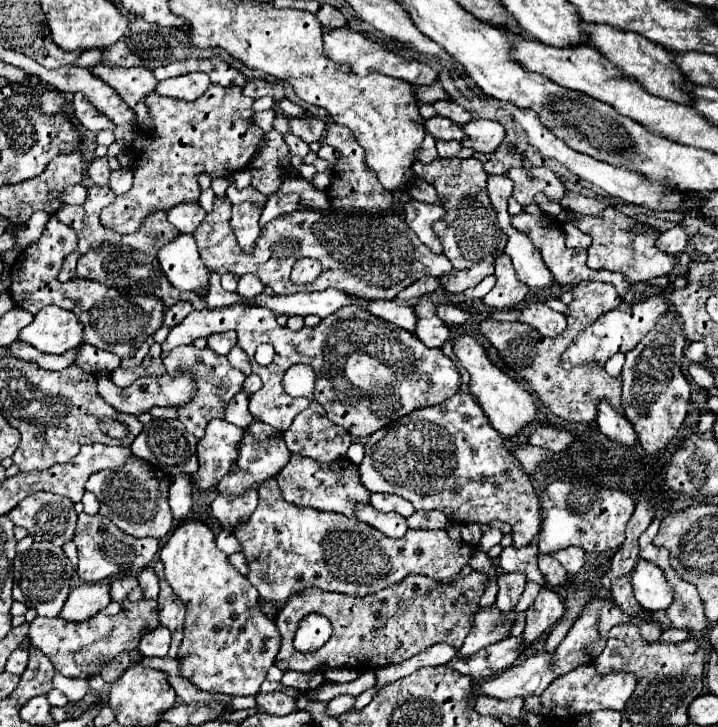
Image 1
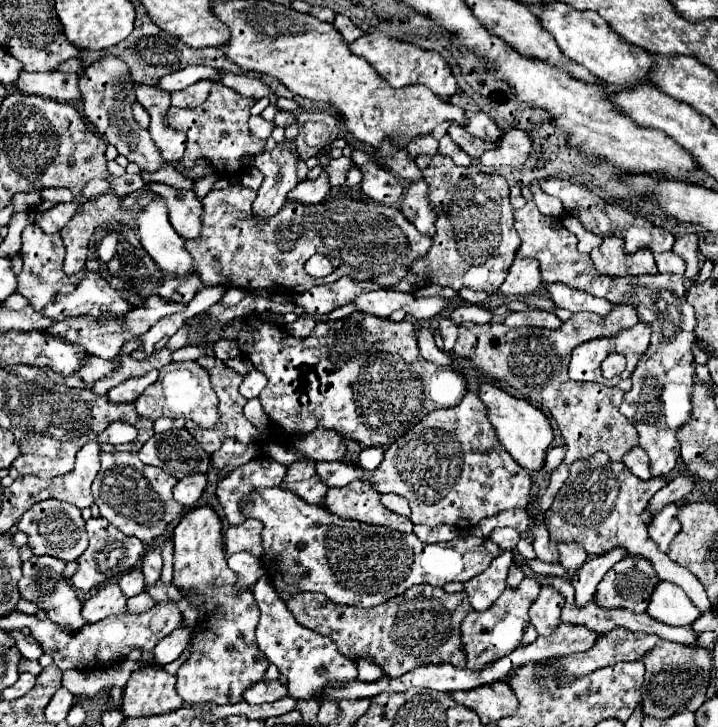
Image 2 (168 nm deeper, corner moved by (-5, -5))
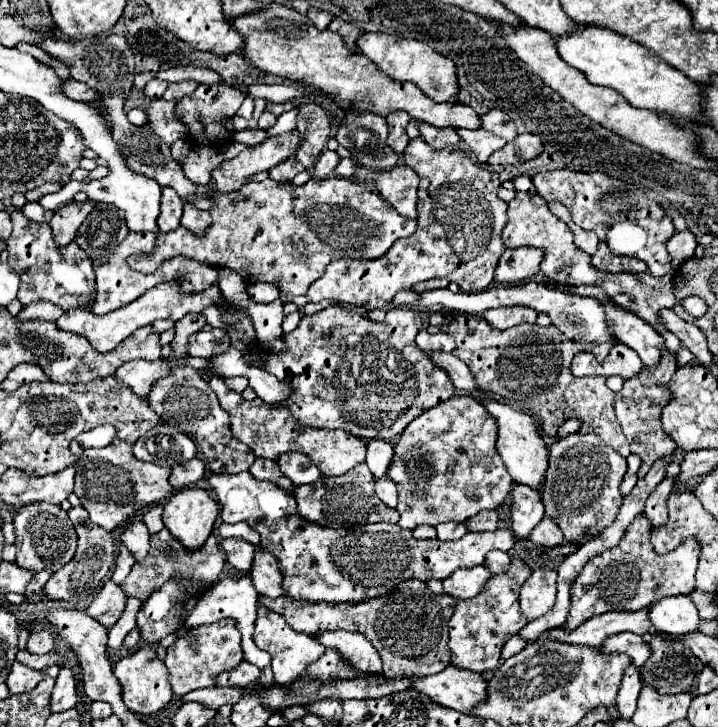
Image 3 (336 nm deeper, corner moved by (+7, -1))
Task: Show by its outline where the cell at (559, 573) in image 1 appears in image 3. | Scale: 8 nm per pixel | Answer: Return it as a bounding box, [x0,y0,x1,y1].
[512,485,544,539]

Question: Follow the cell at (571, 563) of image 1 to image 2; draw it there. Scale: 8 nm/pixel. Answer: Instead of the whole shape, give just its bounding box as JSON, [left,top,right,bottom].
[558,543,588,571]

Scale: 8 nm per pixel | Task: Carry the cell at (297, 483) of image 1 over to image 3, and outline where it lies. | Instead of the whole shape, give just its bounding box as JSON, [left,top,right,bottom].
[250,459,292,491]

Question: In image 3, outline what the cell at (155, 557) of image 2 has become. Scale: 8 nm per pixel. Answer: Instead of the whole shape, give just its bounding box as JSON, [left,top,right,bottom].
[120,515,150,561]

